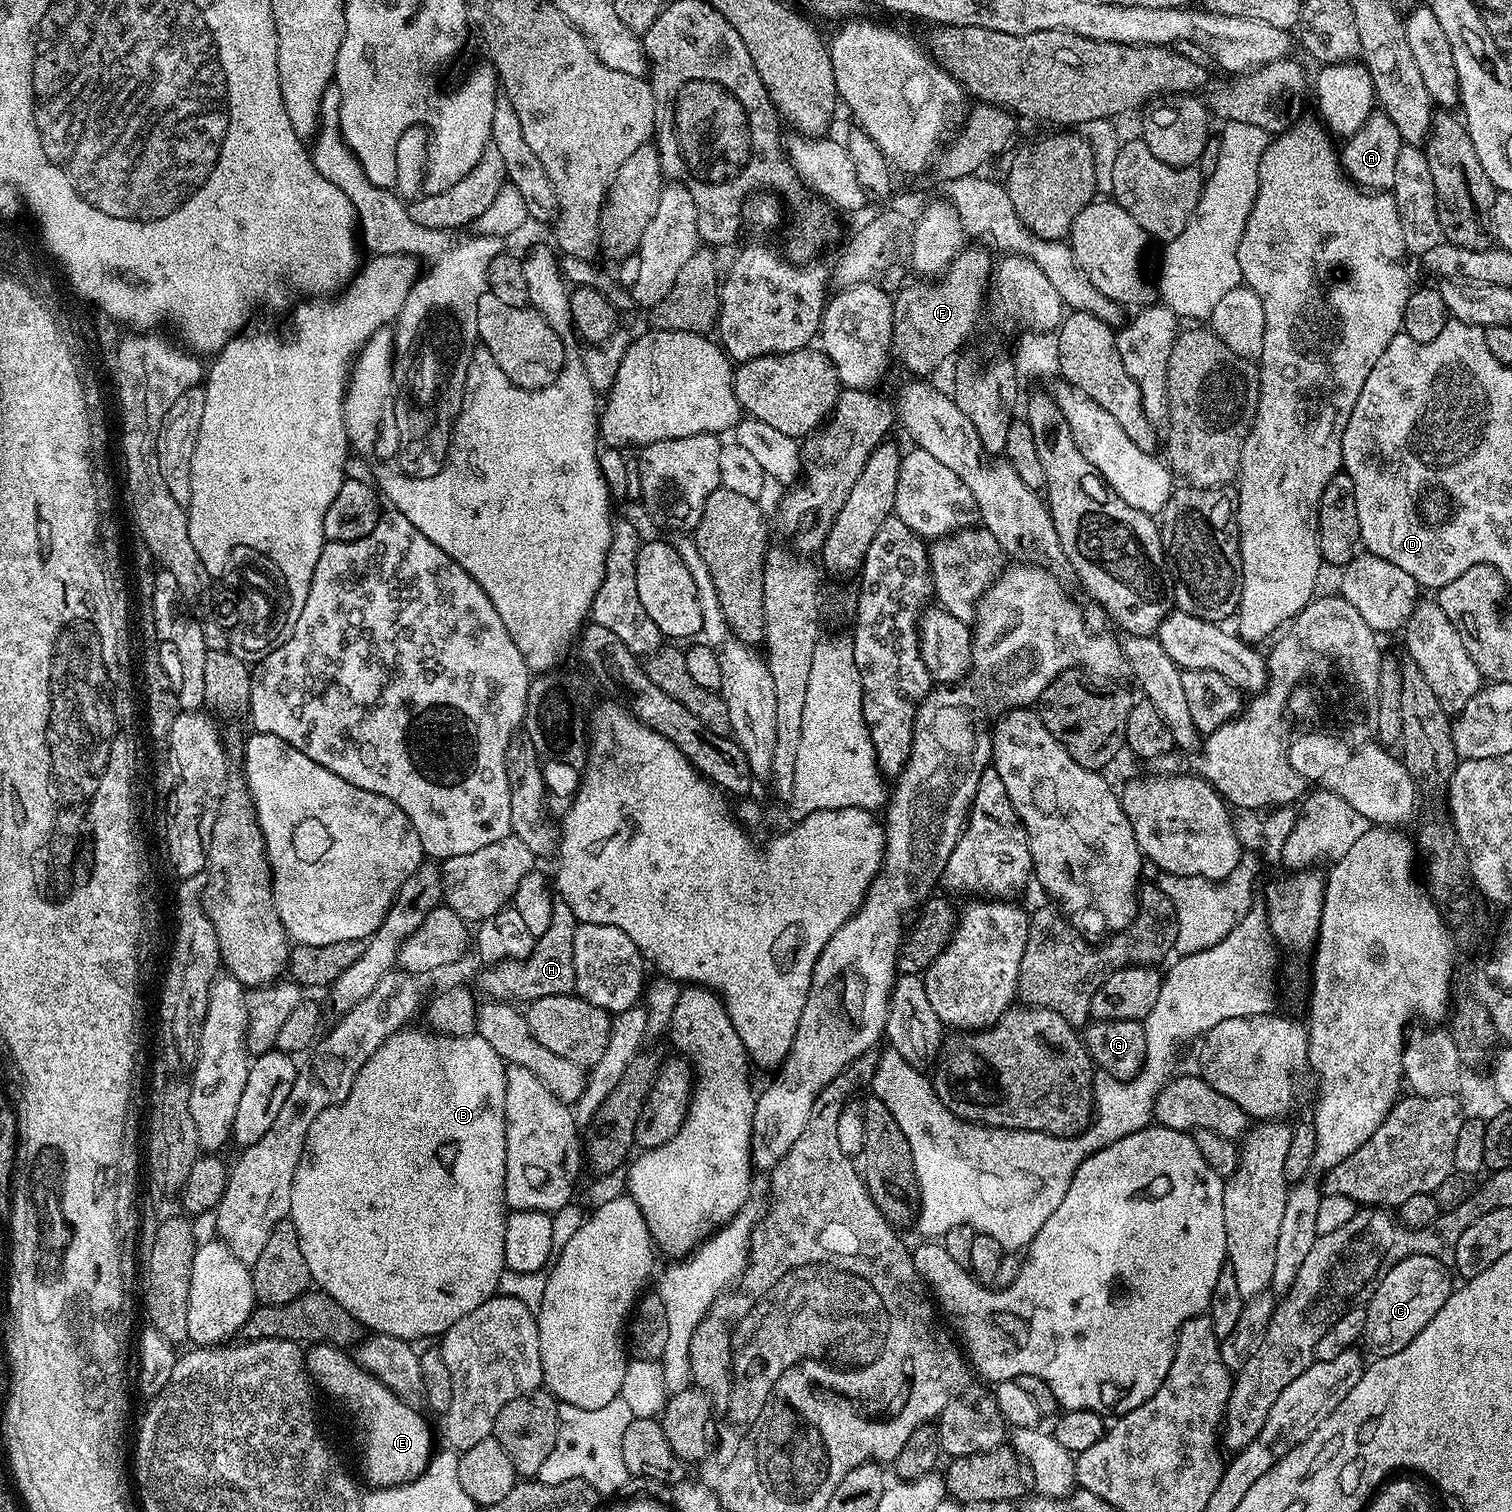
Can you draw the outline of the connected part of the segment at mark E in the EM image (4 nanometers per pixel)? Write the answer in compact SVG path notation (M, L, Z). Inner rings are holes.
M313 1344L306 1352L306 1367L317 1389L323 1395L325 1392L338 1407L344 1408L345 1414L352 1419L356 1436L360 1439L360 1468L369 1480L369 1485L372 1488L389 1488L418 1478L434 1455L432 1432L428 1429L423 1414L416 1412L420 1410L397 1397L383 1382L361 1367L349 1353L347 1356L344 1352L347 1351L343 1347L334 1344Z

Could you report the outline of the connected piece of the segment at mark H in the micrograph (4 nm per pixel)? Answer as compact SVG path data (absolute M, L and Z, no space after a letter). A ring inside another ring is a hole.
M553 895L552 901L554 914L550 918L550 926L546 926L546 934L538 937L532 953L525 960L499 960L483 969L479 991L484 991L488 1000L531 1002L543 996L571 996L575 993L574 934L578 922L562 897Z

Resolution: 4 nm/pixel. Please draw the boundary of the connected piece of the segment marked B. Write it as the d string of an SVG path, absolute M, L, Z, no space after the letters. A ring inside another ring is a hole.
M405 1026L390 1038L386 1038L386 1042L382 1042L382 1046L378 1046L378 1050L374 1050L370 1062L366 1062L366 1066L362 1066L362 1070L358 1070L358 1078L354 1078L354 1086L350 1086L350 1094L346 1094L346 1098L342 1102L330 1105L326 1110L322 1110L322 1114L318 1114L318 1118L314 1118L314 1122L306 1134L306 1142L302 1150L302 1158L298 1162L298 1170L292 1179L290 1218L298 1230L298 1242L302 1246L302 1258L306 1258L306 1266L312 1275L312 1284L319 1291L325 1292L330 1298L334 1298L334 1302L338 1302L338 1306L350 1310L350 1314L354 1314L354 1318L358 1318L358 1322L364 1325L369 1333L393 1335L394 1338L417 1342L416 1340L422 1339L423 1336L443 1337L444 1332L450 1330L450 1326L454 1326L454 1322L458 1322L458 1318L466 1318L466 1314L470 1314L470 1310L478 1310L478 1306L482 1306L482 1302L486 1302L490 1297L497 1295L500 1287L500 1275L506 1270L503 1256L503 1235L506 1234L506 1226L504 1225L506 1217L504 1202L504 1187L506 1186L506 1062L498 1054L498 1050L494 1050L494 1046L490 1046L490 1042L486 1042L486 1038L481 1036L475 1034L470 1036L441 1036L431 1030L425 1030L423 1027L421 1027L422 1029L412 1027Z

